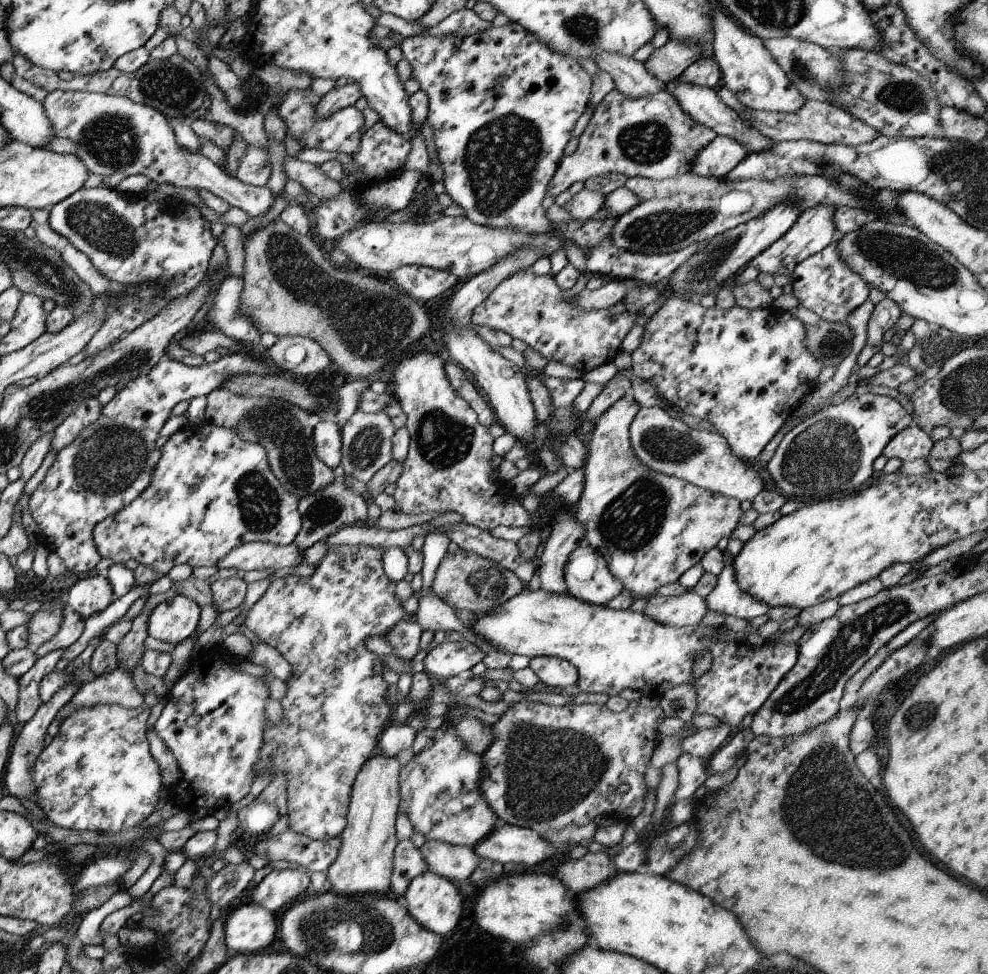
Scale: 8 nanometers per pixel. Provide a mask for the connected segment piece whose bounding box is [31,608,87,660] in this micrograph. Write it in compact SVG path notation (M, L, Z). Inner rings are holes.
M67 608L63 612L63 622L61 622L59 632L51 640L43 642L39 648L31 648L31 652L35 654L35 658L39 660L39 658L43 658L43 656L47 656L51 652L63 652L69 646L73 646L83 636L85 620L87 618L83 618L81 614L77 614L77 612L73 612L73 610Z

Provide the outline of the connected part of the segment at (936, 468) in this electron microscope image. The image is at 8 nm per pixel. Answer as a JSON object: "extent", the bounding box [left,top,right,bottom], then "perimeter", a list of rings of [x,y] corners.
{"extent":[883,424,953,472],"perimeter":[[[911,424],[909,428],[901,430],[895,434],[887,446],[883,448],[883,456],[889,458],[899,458],[901,462],[913,462],[913,460],[927,460],[933,472],[945,472],[949,466],[953,466],[953,460],[929,460],[927,454],[933,448],[933,440],[927,432]]]}

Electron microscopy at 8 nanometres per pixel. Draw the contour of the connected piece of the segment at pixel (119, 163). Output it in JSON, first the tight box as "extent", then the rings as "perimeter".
{"extent":[41,90,275,220],"perimeter":[[[55,90],[45,96],[41,106],[47,120],[51,122],[55,138],[67,138],[67,142],[75,144],[75,156],[85,164],[89,174],[99,174],[105,178],[113,172],[121,172],[123,178],[143,176],[159,184],[165,182],[197,190],[205,188],[227,202],[231,208],[241,208],[251,220],[265,216],[275,202],[275,196],[265,186],[247,186],[215,166],[203,154],[193,154],[179,146],[175,140],[175,130],[171,128],[171,120],[165,114],[151,106],[135,104],[127,96]]]}

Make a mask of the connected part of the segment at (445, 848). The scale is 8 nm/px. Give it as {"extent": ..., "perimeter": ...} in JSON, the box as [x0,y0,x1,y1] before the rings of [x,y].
{"extent":[419,842,487,884],"perimeter":[[[425,842],[419,848],[419,854],[427,864],[427,872],[457,884],[465,884],[477,866],[487,864],[473,852],[473,848],[451,846],[445,842]]]}

